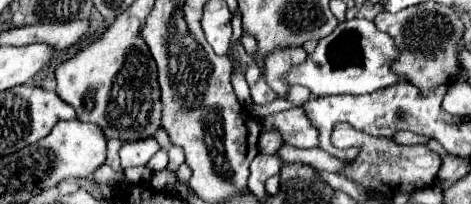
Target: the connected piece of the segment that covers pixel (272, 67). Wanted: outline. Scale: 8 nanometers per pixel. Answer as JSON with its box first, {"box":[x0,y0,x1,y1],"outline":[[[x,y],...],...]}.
{"box":[264,48,306,98],"outline":[[[296,48],[296,50],[274,50],[272,54],[268,54],[268,58],[264,60],[266,62],[266,80],[268,84],[278,92],[280,98],[286,96],[288,92],[288,86],[286,82],[282,80],[282,76],[296,64],[304,62],[306,58],[306,52],[304,48]]]}

